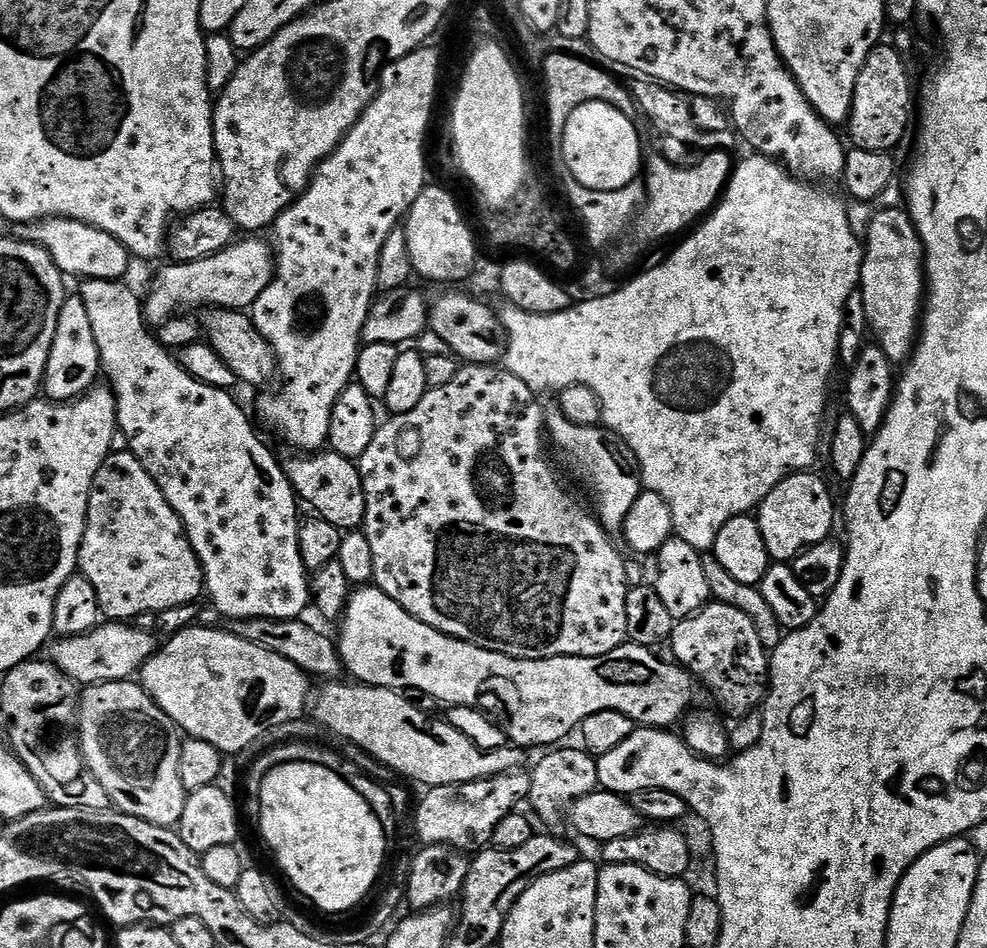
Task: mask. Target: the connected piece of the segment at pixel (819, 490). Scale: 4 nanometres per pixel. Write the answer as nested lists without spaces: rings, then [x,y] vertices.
[[[805,470],[803,472],[793,472],[791,476],[786,476],[778,486],[766,494],[766,498],[758,506],[755,513],[758,526],[762,530],[762,542],[766,542],[766,550],[769,557],[776,562],[791,562],[804,551],[805,548],[814,546],[822,540],[827,540],[833,535],[832,519],[837,519],[838,512],[832,509],[832,492],[824,485],[824,480],[820,476],[815,476],[815,471]]]

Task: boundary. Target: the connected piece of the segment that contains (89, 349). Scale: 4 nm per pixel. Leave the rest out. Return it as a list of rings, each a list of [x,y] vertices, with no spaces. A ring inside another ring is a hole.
[[[79,294],[65,295],[58,310],[58,326],[54,330],[54,342],[44,371],[43,395],[53,402],[76,400],[89,392],[101,376],[100,351],[98,342],[94,342],[94,329],[90,327],[86,302],[82,302]]]

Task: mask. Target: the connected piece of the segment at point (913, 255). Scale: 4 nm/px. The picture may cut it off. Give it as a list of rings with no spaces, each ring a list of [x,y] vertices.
[[[884,208],[872,216],[868,224],[868,240],[863,241],[864,264],[860,268],[858,294],[864,303],[864,313],[868,319],[867,331],[876,335],[875,343],[893,362],[907,361],[918,338],[918,325],[922,320],[922,301],[926,296],[926,273],[924,254],[920,246],[920,235],[916,233],[914,222],[907,211],[900,208]]]

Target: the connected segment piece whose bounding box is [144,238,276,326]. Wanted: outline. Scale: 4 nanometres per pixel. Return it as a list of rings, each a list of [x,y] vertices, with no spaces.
[[[243,238],[237,239],[226,250],[222,250],[210,258],[189,260],[187,262],[168,262],[168,265],[157,274],[148,300],[146,296],[144,315],[149,325],[159,326],[165,320],[175,317],[181,310],[190,310],[186,308],[200,308],[199,310],[207,310],[209,308],[251,309],[257,298],[262,294],[262,290],[266,290],[266,286],[270,286],[276,271],[276,262],[273,249],[270,247],[267,239],[265,239],[266,241],[260,240],[264,238],[244,239],[248,240],[243,240]]]

